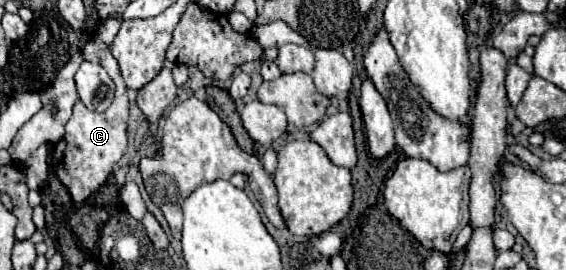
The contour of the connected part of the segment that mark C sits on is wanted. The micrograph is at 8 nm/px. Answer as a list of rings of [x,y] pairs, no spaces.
[[[91,38],[85,48],[83,54],[87,56],[87,60],[93,60],[97,64],[101,64],[108,75],[115,83],[115,99],[113,104],[105,110],[105,112],[91,112],[87,110],[81,102],[77,102],[73,106],[73,114],[65,124],[65,134],[63,138],[53,146],[51,152],[51,166],[57,174],[57,178],[61,180],[61,184],[67,188],[67,192],[71,194],[73,202],[81,204],[85,202],[93,192],[97,192],[99,186],[103,186],[113,168],[117,166],[117,162],[121,160],[125,148],[127,148],[127,118],[129,118],[129,98],[127,98],[127,86],[123,82],[121,70],[117,60],[111,56],[109,48],[99,40],[99,38]]]

